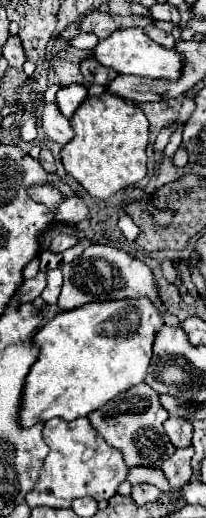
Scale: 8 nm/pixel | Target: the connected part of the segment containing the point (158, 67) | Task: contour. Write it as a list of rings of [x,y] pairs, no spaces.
[[[118,29],[110,37],[98,41],[98,45],[92,49],[94,59],[102,63],[104,67],[112,67],[120,75],[138,75],[138,77],[150,77],[150,79],[168,79],[176,81],[180,77],[182,59],[176,53],[176,49],[166,49],[158,43],[154,43],[144,29]]]

